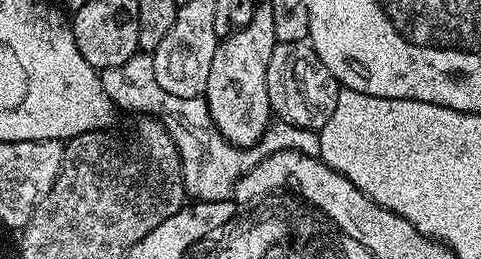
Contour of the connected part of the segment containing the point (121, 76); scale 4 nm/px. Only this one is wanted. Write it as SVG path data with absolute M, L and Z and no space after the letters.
M153 53L134 54L124 60L120 68L101 71L100 77L104 84L104 92L108 92L108 98L119 111L135 110L135 115L162 120L182 157L182 183L187 195L199 202L227 201L235 192L238 181L252 168L260 165L268 155L276 152L295 150L304 156L318 158L318 131L293 126L281 120L271 121L257 146L239 148L230 145L215 128L205 97L172 96L172 92L164 92L164 88L160 88L160 83L156 80Z

